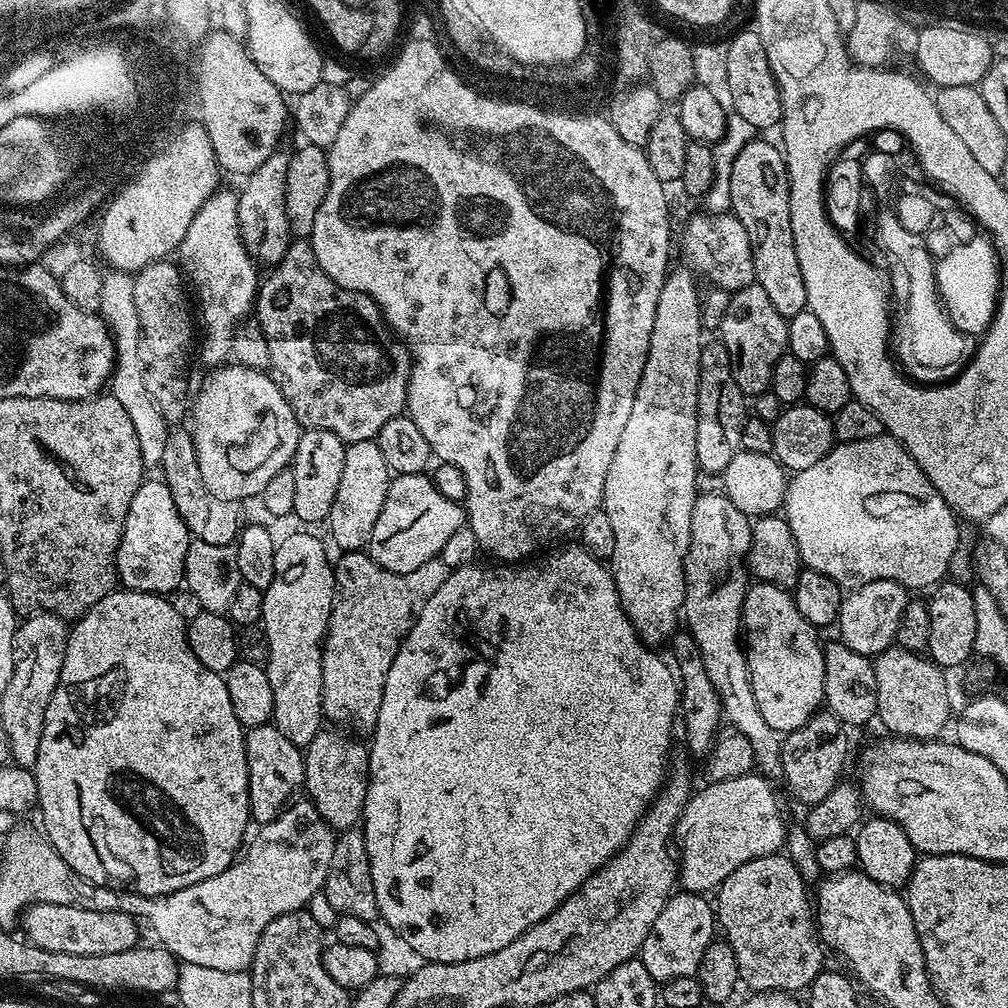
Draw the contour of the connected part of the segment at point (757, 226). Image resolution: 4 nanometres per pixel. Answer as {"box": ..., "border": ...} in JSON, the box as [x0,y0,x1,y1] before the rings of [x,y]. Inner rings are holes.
{"box":[730,138,808,318],"border":[[[757,138],[744,146],[734,161],[730,175],[731,215],[742,222],[746,238],[750,238],[750,250],[754,254],[754,274],[758,286],[766,290],[774,310],[785,318],[805,311],[808,306],[806,282],[802,278],[802,266],[798,266],[798,254],[794,250],[794,234],[790,230],[790,190],[788,189],[788,167],[783,151],[768,140]]]}

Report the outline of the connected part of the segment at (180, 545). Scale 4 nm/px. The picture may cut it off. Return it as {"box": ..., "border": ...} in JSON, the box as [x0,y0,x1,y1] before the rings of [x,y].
{"box":[116,479,190,594],"border":[[[145,479],[138,494],[134,494],[134,502],[130,502],[116,551],[116,574],[119,583],[133,592],[172,594],[168,592],[180,588],[185,579],[190,537],[178,514],[178,506],[174,506],[174,498],[170,498],[170,490],[163,479],[155,479]]]}

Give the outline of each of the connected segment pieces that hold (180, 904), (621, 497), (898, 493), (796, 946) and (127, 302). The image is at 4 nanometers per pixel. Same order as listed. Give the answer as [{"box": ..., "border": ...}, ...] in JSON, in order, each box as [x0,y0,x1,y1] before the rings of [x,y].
[{"box":[91,799,337,972],"border":[[[300,799],[289,804],[281,816],[274,818],[274,822],[259,825],[255,829],[257,832],[252,845],[251,840],[247,845],[248,853],[246,848],[238,862],[222,870],[222,874],[214,874],[214,878],[206,878],[206,882],[194,882],[194,886],[186,886],[177,892],[151,898],[133,894],[128,890],[121,891],[124,893],[119,896],[118,893],[111,892],[111,887],[96,886],[91,889],[91,907],[106,912],[128,912],[137,918],[145,916],[160,939],[157,941],[167,948],[177,961],[224,971],[243,972],[251,969],[252,959],[266,926],[274,922],[274,918],[290,910],[303,909],[312,897],[323,889],[326,874],[330,870],[330,858],[334,858],[337,833],[322,818],[322,814],[318,814],[311,800]]]},{"box":[602,267,706,646],"border":[[[673,267],[668,277],[664,280],[662,294],[658,294],[658,310],[654,318],[654,330],[650,334],[650,350],[646,358],[646,366],[642,370],[642,378],[638,382],[638,394],[634,394],[634,410],[630,410],[630,419],[626,421],[626,427],[622,429],[622,442],[618,442],[618,450],[614,450],[614,462],[610,462],[610,470],[606,474],[606,486],[604,487],[604,503],[602,510],[606,518],[610,518],[610,526],[614,530],[614,550],[608,557],[608,568],[615,580],[615,588],[618,590],[620,604],[627,617],[630,618],[640,639],[650,646],[668,639],[675,633],[677,622],[680,622],[685,602],[685,572],[684,562],[690,540],[690,514],[694,510],[694,502],[698,495],[696,489],[696,474],[698,465],[696,462],[696,407],[698,406],[698,382],[700,381],[700,363],[702,362],[702,350],[706,343],[706,329],[700,321],[700,305],[702,303],[701,289],[696,289],[697,277],[687,267]]]},{"box":[782,434,960,590],"border":[[[887,434],[861,442],[837,443],[821,461],[793,473],[782,514],[794,536],[801,565],[826,574],[844,590],[875,580],[898,582],[909,590],[931,589],[949,575],[952,555],[959,547],[960,524],[952,508],[909,452]]]},{"box":[714,854,826,994],"border":[[[785,854],[763,856],[738,866],[730,878],[720,883],[714,896],[714,911],[719,927],[728,941],[730,950],[738,962],[738,974],[743,987],[757,992],[791,992],[793,994],[807,989],[809,984],[825,967],[826,949],[818,935],[814,908],[810,903],[810,892],[798,872],[798,866]]]},{"box":[99,271,170,469],"border":[[[109,271],[102,282],[102,302],[99,315],[112,334],[112,342],[116,346],[116,363],[110,377],[110,394],[122,402],[126,415],[134,425],[134,434],[138,434],[138,450],[142,450],[142,462],[145,469],[159,469],[162,453],[166,446],[166,434],[170,430],[166,418],[162,418],[162,410],[154,406],[154,398],[146,390],[142,378],[142,362],[138,358],[138,342],[140,341],[140,323],[138,310],[134,310],[134,279],[127,272]]]}]

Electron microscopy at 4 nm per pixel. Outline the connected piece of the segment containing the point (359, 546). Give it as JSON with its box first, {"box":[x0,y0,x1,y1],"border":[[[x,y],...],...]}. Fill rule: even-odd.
{"box":[326,440,393,552],"border":[[[375,440],[354,442],[345,447],[342,479],[338,482],[338,494],[326,521],[328,532],[340,550],[359,552],[367,549],[370,530],[374,530],[374,522],[378,522],[378,514],[382,514],[382,502],[386,502],[392,477],[393,473],[388,471],[386,458],[382,458],[382,450],[378,450]]]}

